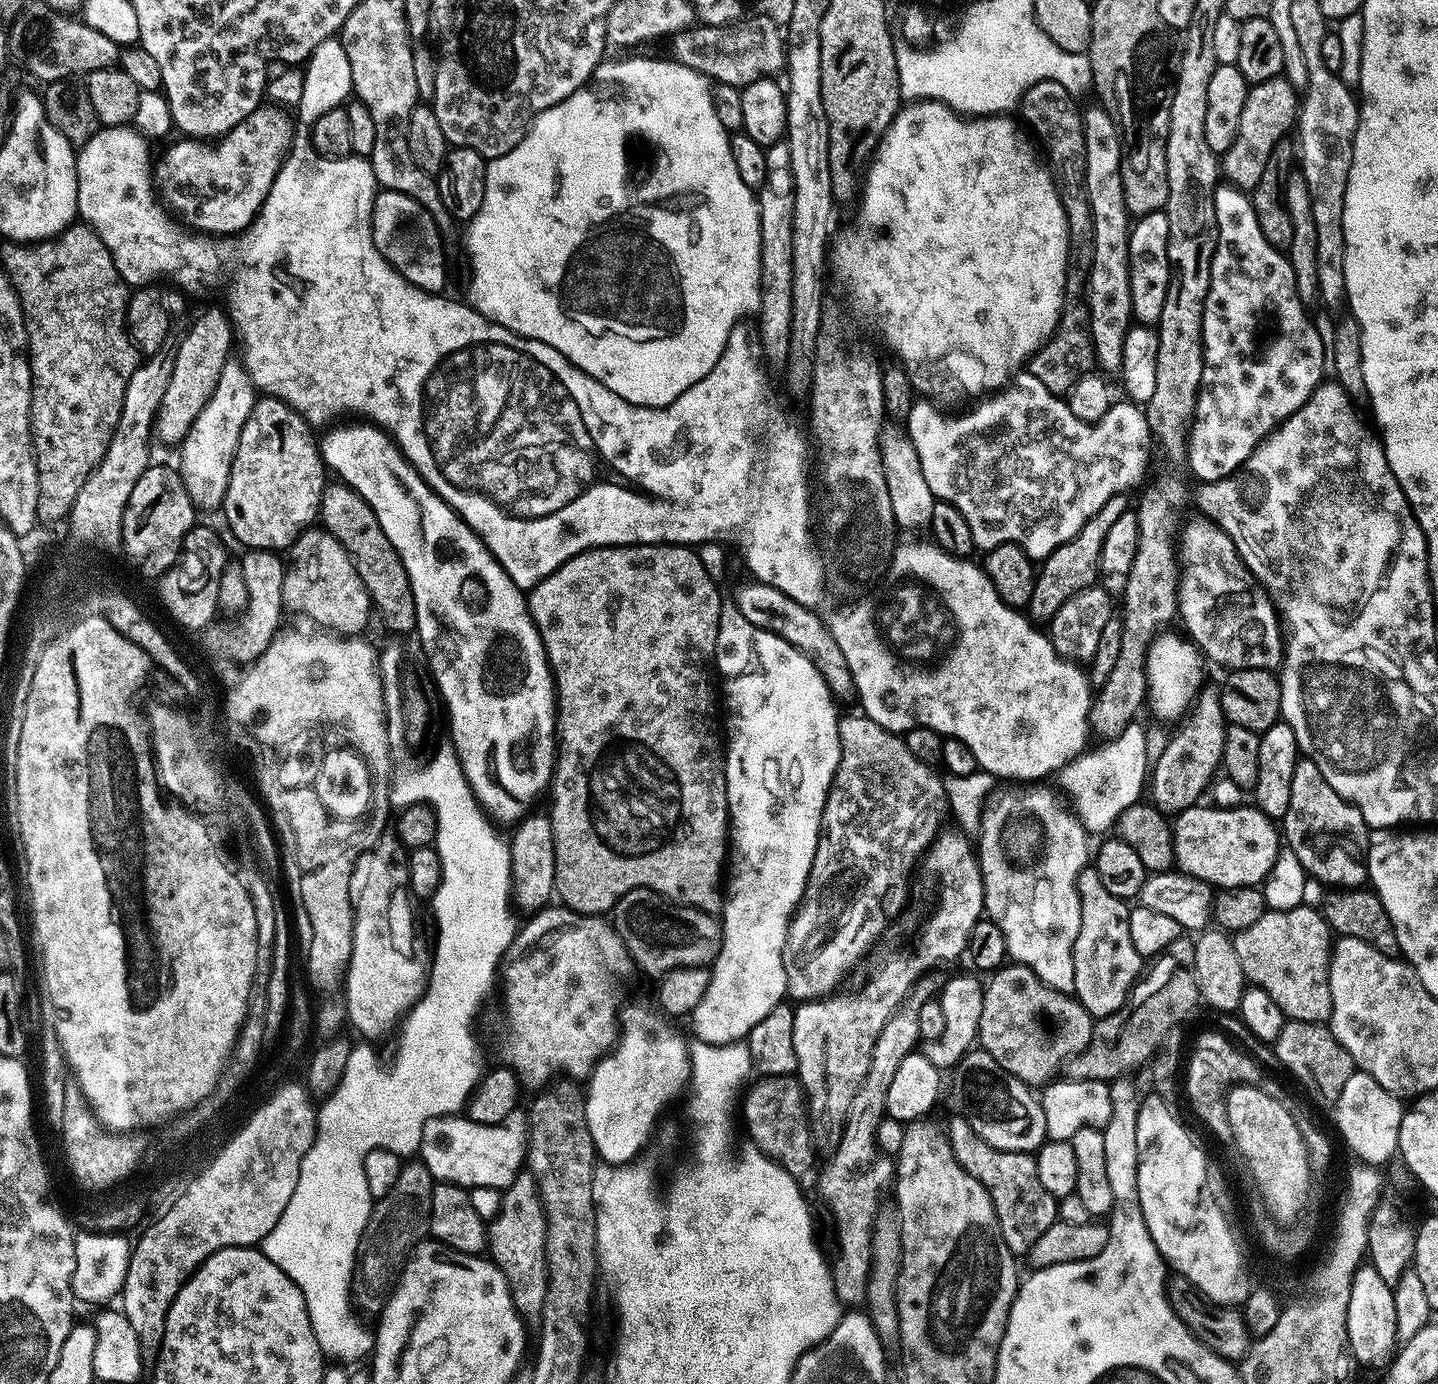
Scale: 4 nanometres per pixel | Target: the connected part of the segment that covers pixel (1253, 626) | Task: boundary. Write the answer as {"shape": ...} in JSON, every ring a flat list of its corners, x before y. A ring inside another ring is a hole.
{"shape":[[1189,519,1179,537,1180,558,1180,606,1179,619,1184,619,1183,631,1205,657,1208,656,1224,670,1238,668,1267,668,1276,670,1283,665,1286,636,1282,631,1282,620,1266,589,1256,583,1255,574,1247,568,1234,546,1234,542,1213,520]]}

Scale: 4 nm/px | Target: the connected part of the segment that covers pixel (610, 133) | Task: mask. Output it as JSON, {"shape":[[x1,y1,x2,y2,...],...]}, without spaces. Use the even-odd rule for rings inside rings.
{"shape":[[636,56,633,60,616,60,613,64,607,64,596,69,594,82,579,88,577,92,570,94,570,98,550,106,550,110,538,114,532,121,530,131,522,138,522,142,518,142,518,146,514,146,514,150,502,154,497,160,487,161,484,201,476,217,467,225,468,260,472,263,472,277,468,280,466,300,475,312,485,316,493,324,502,326,519,336,524,336,527,340,537,340,546,342,546,346,554,346,554,350,558,350,558,354,562,354,574,366,578,366,578,370,582,370,590,378,602,382,602,386,606,386,606,390,614,390,614,394,618,394,618,398,622,398,626,403,637,404,643,408,665,408,667,404,674,402,674,398,678,398,690,386,694,386,694,382,698,382,702,378,706,378,706,374,710,374,710,370,714,368,714,362,718,362,718,358,722,358,722,350,727,346,732,332,743,321,740,319,750,315,751,312,753,315,760,311,760,202,754,189,746,186,746,182,742,182,742,178,738,174,738,166,734,164,734,154,730,154,730,133,727,128,722,126,722,122,718,122,718,114,714,114,712,84,708,77,702,75,701,72,696,72,693,68,688,68,685,64,679,64,675,58,651,60,648,56],[631,136,641,136,642,139,649,140,656,147,656,161,653,162,648,177,637,188,628,184,628,139]]}

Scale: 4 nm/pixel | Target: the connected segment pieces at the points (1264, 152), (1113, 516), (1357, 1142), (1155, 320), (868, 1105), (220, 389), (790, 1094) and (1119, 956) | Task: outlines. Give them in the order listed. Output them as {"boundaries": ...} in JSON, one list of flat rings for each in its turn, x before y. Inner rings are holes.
{"boundaries":[[[1283,74,1270,78,1266,82,1258,82,1249,87,1246,94,1246,106,1242,106,1242,118,1238,121,1238,134,1230,146,1222,154,1222,176,1229,185,1241,190,1251,190,1262,182,1262,174,1266,170,1266,162,1270,162,1270,150,1278,141,1285,139,1293,131,1298,115,1298,89,1283,76]],[[1124,494,1110,498,1110,502,1106,502,1106,506,1102,506,1102,510,1098,510,1098,514,1094,514,1094,518,1090,518,1086,522,1086,526,1082,526,1082,530,1078,530,1078,534,1074,534,1074,538,1070,538,1065,544,1055,548,1055,550,1042,561,1036,573,1034,594,1030,598,1027,607,1027,611,1030,613,1033,621,1051,621,1053,614,1062,606,1062,602,1066,602,1082,589,1093,587,1093,585,1097,583,1096,576,1098,577,1098,573,1100,572,1099,555,1102,552,1103,542,1106,539,1106,534,1110,531,1110,526,1113,526,1114,522,1116,522,1118,518,1121,518,1124,512,1129,511,1130,500,1128,504,1128,498,1129,497]],[[1354,1070,1332,1106,1334,1122,1347,1146,1365,1164,1382,1166,1399,1151,1398,1134,1404,1106,1399,1097,1383,1090,1370,1074]],[[1151,212,1139,217,1128,233,1128,265,1130,266,1130,298,1132,315,1139,323,1159,325,1162,302,1166,302,1166,290,1172,271,1168,265,1168,235,1170,222,1168,213]],[[932,978,921,980,900,1003,895,1014,882,1026,882,1034,874,1042,868,1053,868,1069,858,1086,852,1092,852,1101,848,1116,844,1118,844,1129,835,1141,836,1149,828,1156,820,1177,816,1180,816,1192,832,1219,832,1228,836,1231,834,1258,829,1268,837,1299,848,1308,861,1307,867,1301,868,1275,872,1265,873,1233,878,1228,876,1215,880,1212,880,1203,884,1200,884,1191,894,1184,894,1160,876,1145,878,1126,889,1111,886,1106,886,1094,892,1092,894,1074,902,1066,902,1058,917,1051,921,1043,918,1030,918,1014,927,1000,937,995,938,984]],[[230,358,226,366,222,366,222,374,218,374,218,382,206,406,202,406,198,418,194,418,190,430,184,435,178,448,178,471,197,509,219,509,223,505,234,454,238,450,238,438,242,434,242,426,246,426,246,418,250,418,250,410,254,410,257,399,258,389,244,364,239,359]],[[795,1075,766,1076,744,1098,744,1118,748,1136,753,1145,782,1166,791,1176,804,1178,816,1160,816,1148,812,1135,808,1102,804,1088]],[[1095,866,1080,871,1076,889,1080,899,1080,925,1072,951,1074,995,1093,1018,1109,1016,1125,1004,1142,975,1142,958,1130,938,1130,908,1106,890]]]}

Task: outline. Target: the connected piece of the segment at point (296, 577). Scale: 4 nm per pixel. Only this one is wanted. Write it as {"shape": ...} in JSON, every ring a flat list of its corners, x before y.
{"shape":[[312,526,287,549,286,560,282,582,285,609,321,624,321,629,341,638,359,637,368,624,372,599,346,549,323,527]]}

